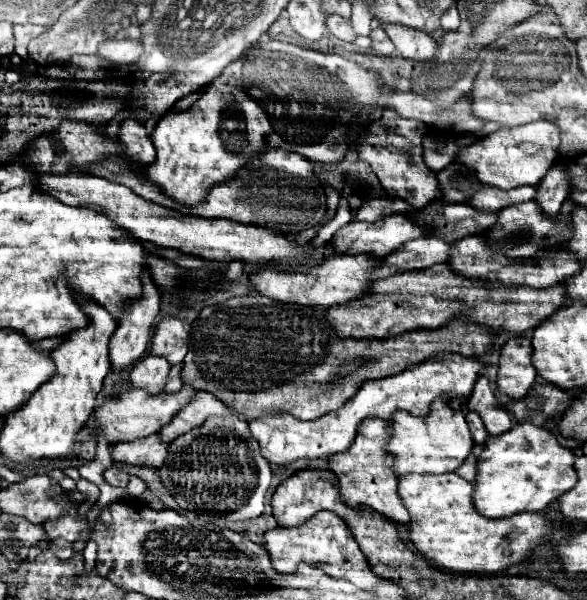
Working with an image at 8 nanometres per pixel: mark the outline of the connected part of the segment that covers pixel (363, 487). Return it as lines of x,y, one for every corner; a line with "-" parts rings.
366,419
358,427
358,435
352,441
350,449
346,449
346,453
338,453
328,459
328,469
338,477
338,491
346,505
354,509
370,507
394,523
408,523
410,517
398,497
398,487
396,487
398,477
392,471
394,459
388,453
384,453
388,439
390,439
388,421

